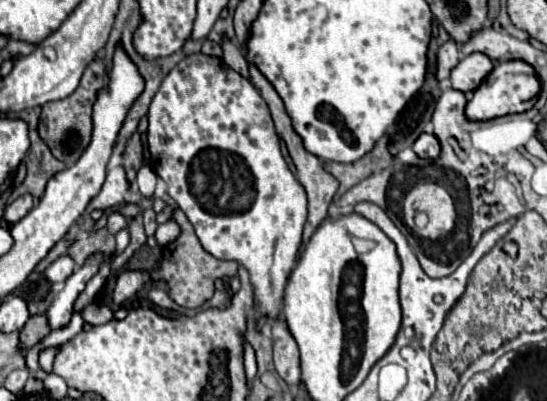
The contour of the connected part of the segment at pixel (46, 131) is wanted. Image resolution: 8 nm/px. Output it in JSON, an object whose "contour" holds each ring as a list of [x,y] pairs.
{"contour":[[[93,60],[89,64],[89,68],[83,72],[83,78],[77,86],[77,90],[57,102],[49,102],[43,106],[43,114],[41,114],[41,122],[39,122],[39,134],[41,138],[47,142],[49,150],[53,152],[53,156],[61,162],[77,162],[83,146],[89,144],[91,140],[91,108],[93,108],[93,100],[97,98],[97,92],[105,86],[105,64]]]}

